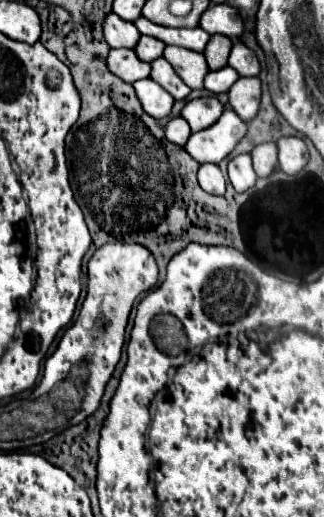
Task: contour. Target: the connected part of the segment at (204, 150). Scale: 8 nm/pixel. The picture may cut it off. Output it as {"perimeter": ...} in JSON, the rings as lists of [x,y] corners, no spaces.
{"perimeter":[[[226,108],[218,118],[218,122],[214,122],[206,130],[194,132],[184,144],[184,150],[198,164],[206,162],[218,164],[234,150],[234,146],[240,142],[244,134],[246,134],[246,124],[230,108]]]}

